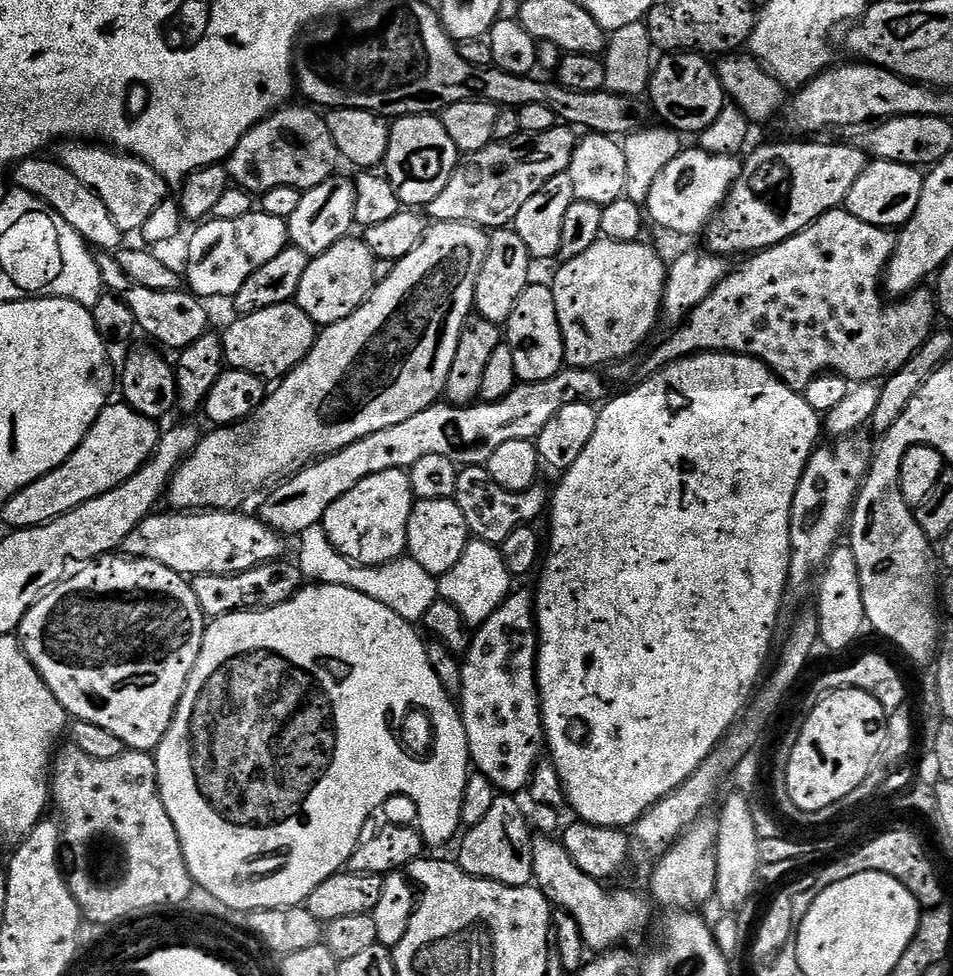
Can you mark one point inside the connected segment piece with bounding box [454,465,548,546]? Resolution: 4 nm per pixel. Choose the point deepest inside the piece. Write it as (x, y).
(492, 513)

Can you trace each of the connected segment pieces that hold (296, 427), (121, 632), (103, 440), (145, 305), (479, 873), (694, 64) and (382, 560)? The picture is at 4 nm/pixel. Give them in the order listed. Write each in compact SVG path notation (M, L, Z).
M433 223L425 231L424 239L406 258L395 261L392 266L390 278L379 281L372 293L365 300L364 304L350 318L342 322L334 322L327 325L317 335L316 345L310 350L308 357L303 360L298 367L288 373L283 380L275 385L276 388L265 395L260 407L251 413L249 419L231 426L220 426L212 433L205 435L200 441L200 445L186 458L186 462L180 469L172 475L172 480L168 484L166 500L173 509L182 512L195 512L197 510L236 510L248 500L255 492L263 490L267 484L275 485L281 478L291 478L302 469L307 468L309 464L325 457L332 456L338 450L366 438L370 434L378 434L378 430L386 430L386 426L398 426L398 422L406 422L414 414L426 410L431 404L437 403L444 396L444 387L446 386L446 374L450 374L450 365L454 362L454 353L458 350L458 338L462 334L462 326L466 318L473 315L474 305L476 303L476 283L478 274L482 270L482 262L486 262L488 253L489 233L483 228L473 224L442 224Z
M101 558L51 588L24 616L18 639L50 686L54 698L76 720L94 722L122 738L125 749L155 753L170 730L190 670L202 650L206 617L185 577L149 560Z
M109 402L94 422L92 429L86 434L86 438L78 446L78 450L74 450L74 454L70 454L70 458L66 458L64 464L59 464L50 474L38 478L33 484L27 484L21 492L14 494L2 505L4 520L9 524L7 527L19 530L48 524L52 520L57 520L59 516L65 516L70 510L114 490L118 485L125 484L152 457L152 451L160 441L160 434L161 429L158 427L157 421L136 412L126 403Z
M104 250L96 256L98 270L102 274L102 282L109 293L115 294L130 306L134 313L136 327L144 332L157 345L165 344L168 348L179 350L190 346L190 342L198 342L209 331L208 312L204 309L205 301L188 290L167 292L166 290L146 290L146 286L138 286L130 278L126 278L126 270L122 270L111 251Z
M508 794L497 795L494 806L490 806L490 814L486 814L482 822L471 825L463 833L464 841L462 841L463 836L459 841L461 844L458 863L460 869L466 874L515 888L527 888L533 883L532 837L534 832L533 829L528 829L528 820L516 800L519 799Z
M670 52L661 55L652 70L652 81L648 83L646 93L651 111L655 115L657 112L667 127L681 134L704 132L706 126L710 126L710 122L714 122L714 118L718 118L726 107L726 93L720 85L720 73L704 60L707 59L699 52Z
M382 470L382 474L370 474L370 478L362 478L354 490L342 494L330 510L326 510L322 521L328 541L353 564L365 564L371 568L379 564L389 564L392 560L399 560L408 550L408 523L414 497L412 484L408 481L408 472L405 470Z

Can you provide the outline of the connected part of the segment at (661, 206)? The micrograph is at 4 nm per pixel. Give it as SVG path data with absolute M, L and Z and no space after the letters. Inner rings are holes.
M699 146L681 150L658 174L654 186L650 186L650 194L646 201L646 216L660 228L668 232L677 232L680 236L692 236L703 233L713 216L724 204L732 183L740 177L742 164L736 156L715 156L702 151Z

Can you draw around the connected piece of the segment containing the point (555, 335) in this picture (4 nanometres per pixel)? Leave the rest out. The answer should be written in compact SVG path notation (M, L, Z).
M529 283L526 290L514 302L514 310L506 325L506 343L514 354L514 370L517 381L546 382L546 378L554 378L564 363L564 343L562 330L558 326L558 310L554 306L554 294L547 283Z

